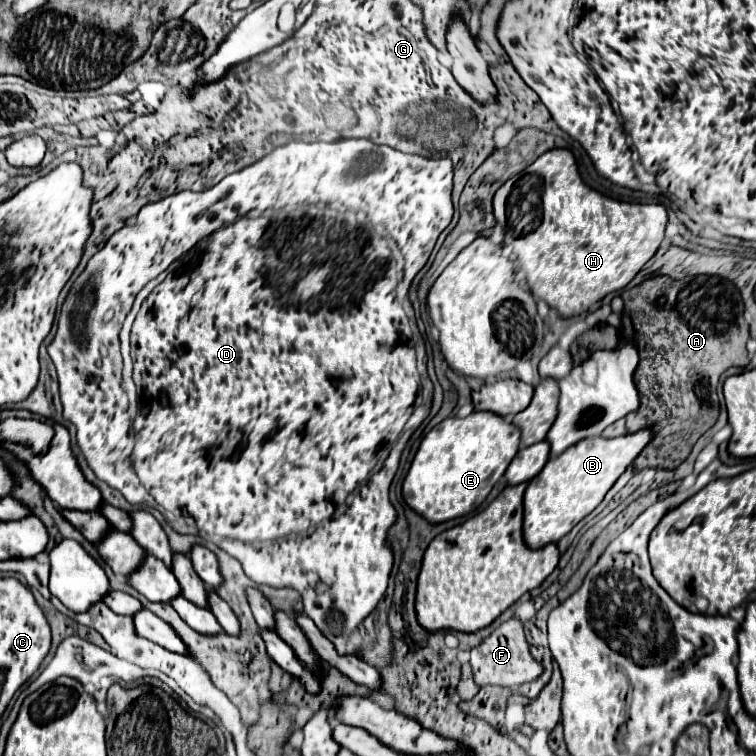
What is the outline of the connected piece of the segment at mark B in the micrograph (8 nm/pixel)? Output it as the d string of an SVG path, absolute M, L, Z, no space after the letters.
M641 428L619 438L585 438L567 452L551 458L525 490L523 536L531 548L541 548L561 540L577 522L589 516L617 482L617 478L633 464L641 450L653 440L653 428Z

